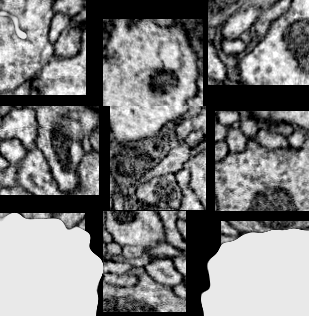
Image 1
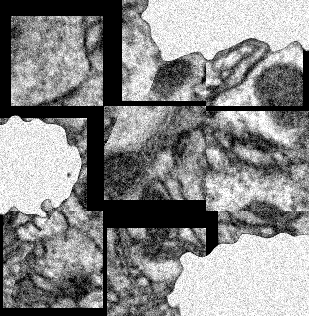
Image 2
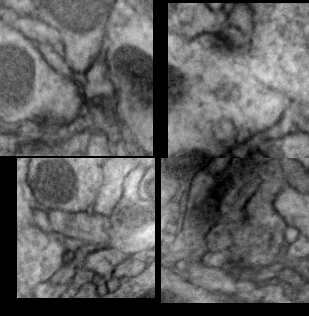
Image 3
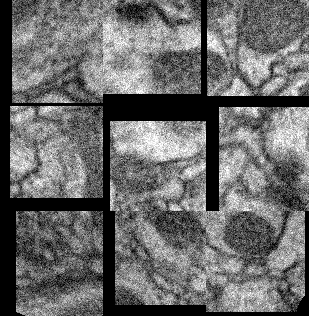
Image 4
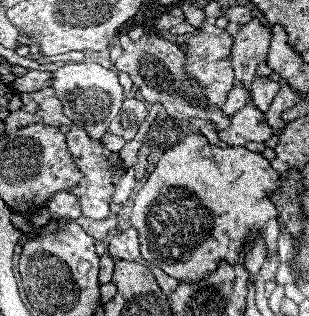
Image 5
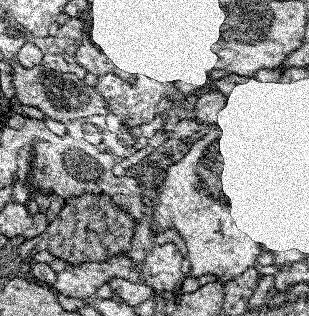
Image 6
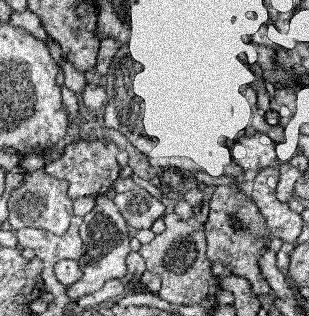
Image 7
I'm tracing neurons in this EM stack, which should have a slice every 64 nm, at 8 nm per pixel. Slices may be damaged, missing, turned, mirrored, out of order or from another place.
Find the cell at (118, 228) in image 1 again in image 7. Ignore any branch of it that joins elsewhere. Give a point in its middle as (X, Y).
(105, 234)

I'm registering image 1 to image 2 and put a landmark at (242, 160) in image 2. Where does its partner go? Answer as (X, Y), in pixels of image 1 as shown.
(263, 147)

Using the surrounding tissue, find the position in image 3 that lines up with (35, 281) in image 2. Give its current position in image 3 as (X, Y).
(278, 271)

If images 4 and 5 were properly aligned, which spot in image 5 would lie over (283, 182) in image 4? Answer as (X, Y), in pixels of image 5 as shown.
(52, 222)

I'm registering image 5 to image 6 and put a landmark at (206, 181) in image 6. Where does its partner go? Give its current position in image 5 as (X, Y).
(178, 188)

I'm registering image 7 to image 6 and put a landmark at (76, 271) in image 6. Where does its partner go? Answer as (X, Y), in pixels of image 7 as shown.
(279, 227)

